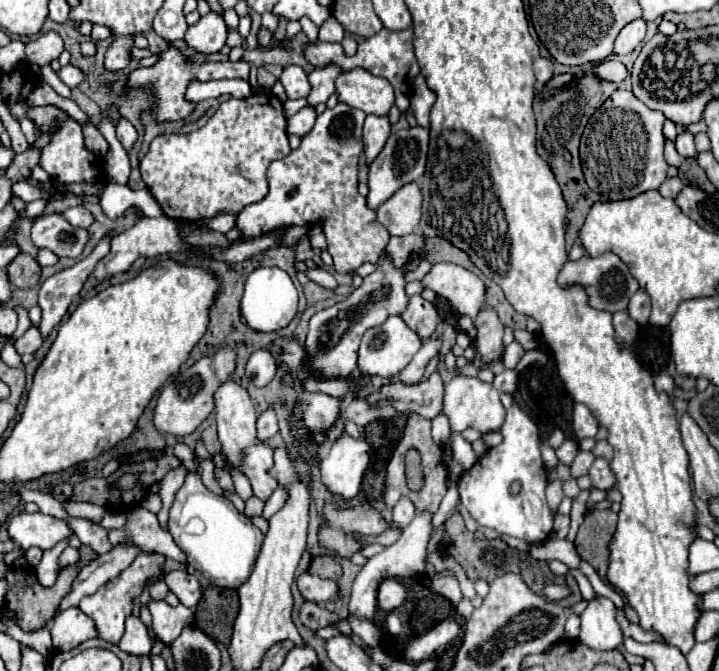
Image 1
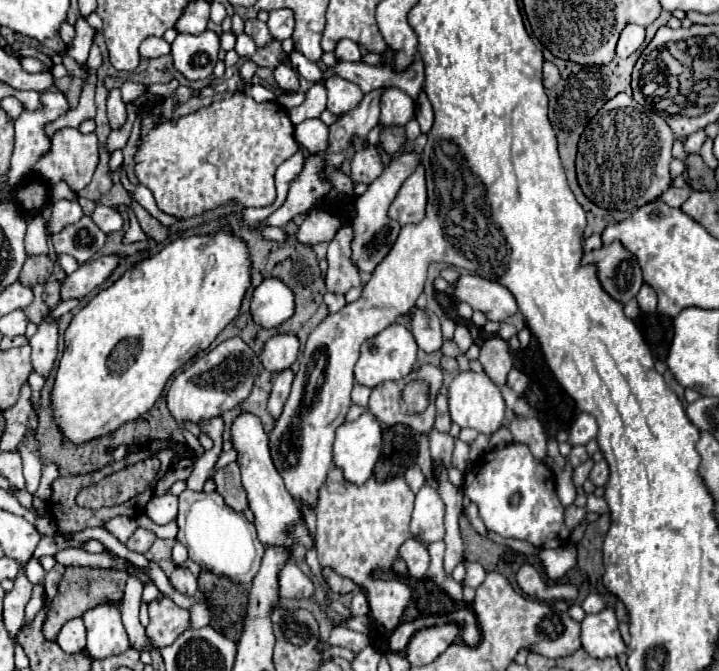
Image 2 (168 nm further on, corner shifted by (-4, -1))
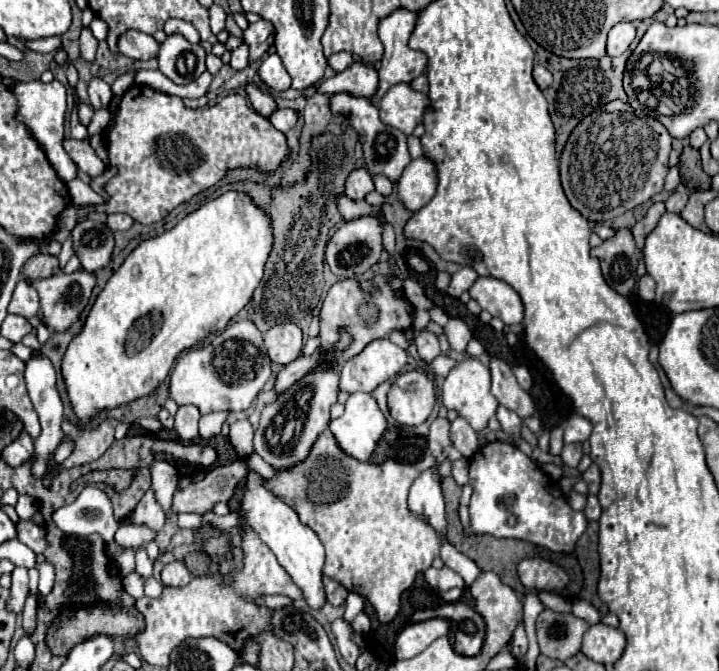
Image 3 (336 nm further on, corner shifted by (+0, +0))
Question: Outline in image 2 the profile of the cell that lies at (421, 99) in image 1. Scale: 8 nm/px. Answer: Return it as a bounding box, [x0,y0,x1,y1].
[417,93,433,133]

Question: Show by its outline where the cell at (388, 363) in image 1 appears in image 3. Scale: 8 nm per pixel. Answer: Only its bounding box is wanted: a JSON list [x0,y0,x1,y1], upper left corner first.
[339,338,407,392]

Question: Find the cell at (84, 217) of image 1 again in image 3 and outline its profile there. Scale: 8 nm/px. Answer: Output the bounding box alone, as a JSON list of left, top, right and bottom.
[107,214,133,232]

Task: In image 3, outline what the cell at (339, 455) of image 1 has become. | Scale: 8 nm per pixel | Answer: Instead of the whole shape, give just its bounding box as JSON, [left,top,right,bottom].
[329,392,387,462]

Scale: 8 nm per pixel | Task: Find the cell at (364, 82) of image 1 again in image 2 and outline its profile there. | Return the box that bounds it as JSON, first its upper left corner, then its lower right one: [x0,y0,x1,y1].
[381,87,415,125]

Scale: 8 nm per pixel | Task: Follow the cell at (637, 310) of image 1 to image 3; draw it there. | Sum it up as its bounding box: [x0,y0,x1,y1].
[639,274,655,302]

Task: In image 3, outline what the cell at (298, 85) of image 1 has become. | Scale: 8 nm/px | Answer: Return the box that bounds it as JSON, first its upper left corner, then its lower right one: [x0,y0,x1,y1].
[259,54,291,90]

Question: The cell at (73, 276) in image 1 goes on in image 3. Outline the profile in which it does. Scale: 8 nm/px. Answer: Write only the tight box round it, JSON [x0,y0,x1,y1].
[25,350,63,476]

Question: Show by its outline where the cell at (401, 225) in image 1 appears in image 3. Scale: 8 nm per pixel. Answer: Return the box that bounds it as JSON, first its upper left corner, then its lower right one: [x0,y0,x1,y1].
[397,156,437,212]

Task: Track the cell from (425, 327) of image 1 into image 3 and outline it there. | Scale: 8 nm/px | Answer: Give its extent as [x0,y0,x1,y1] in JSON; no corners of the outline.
[415,330,439,362]

